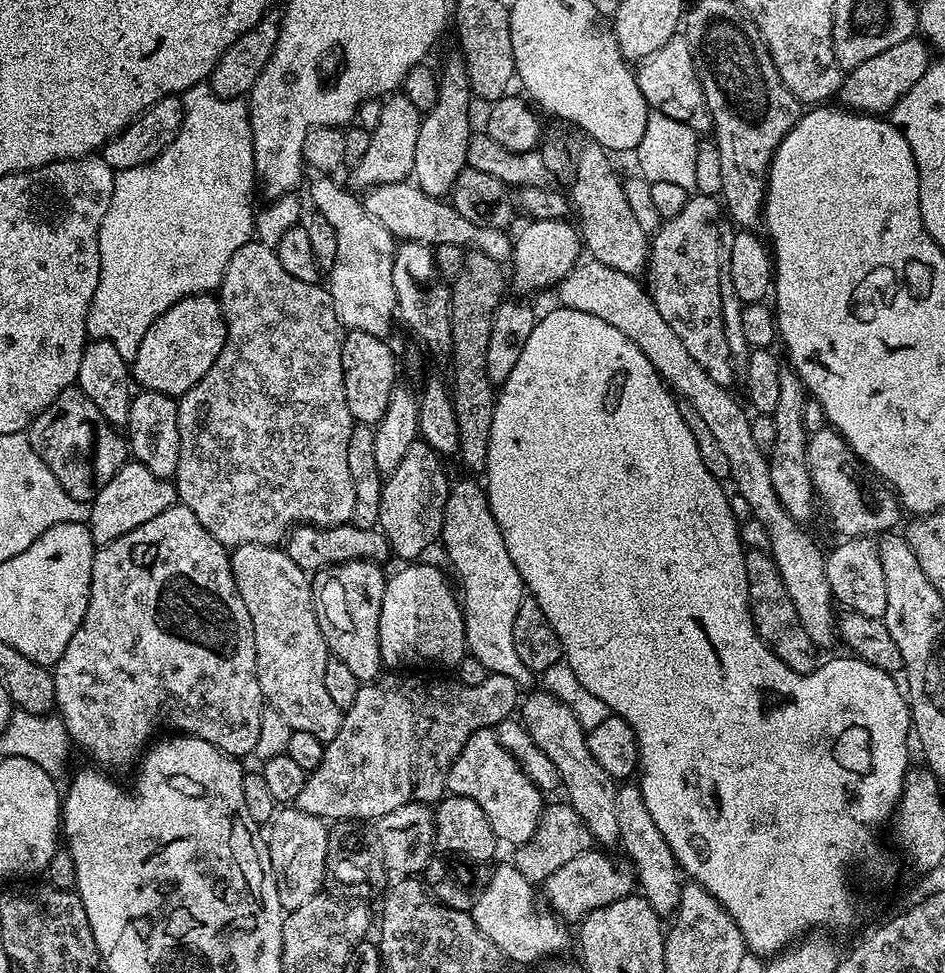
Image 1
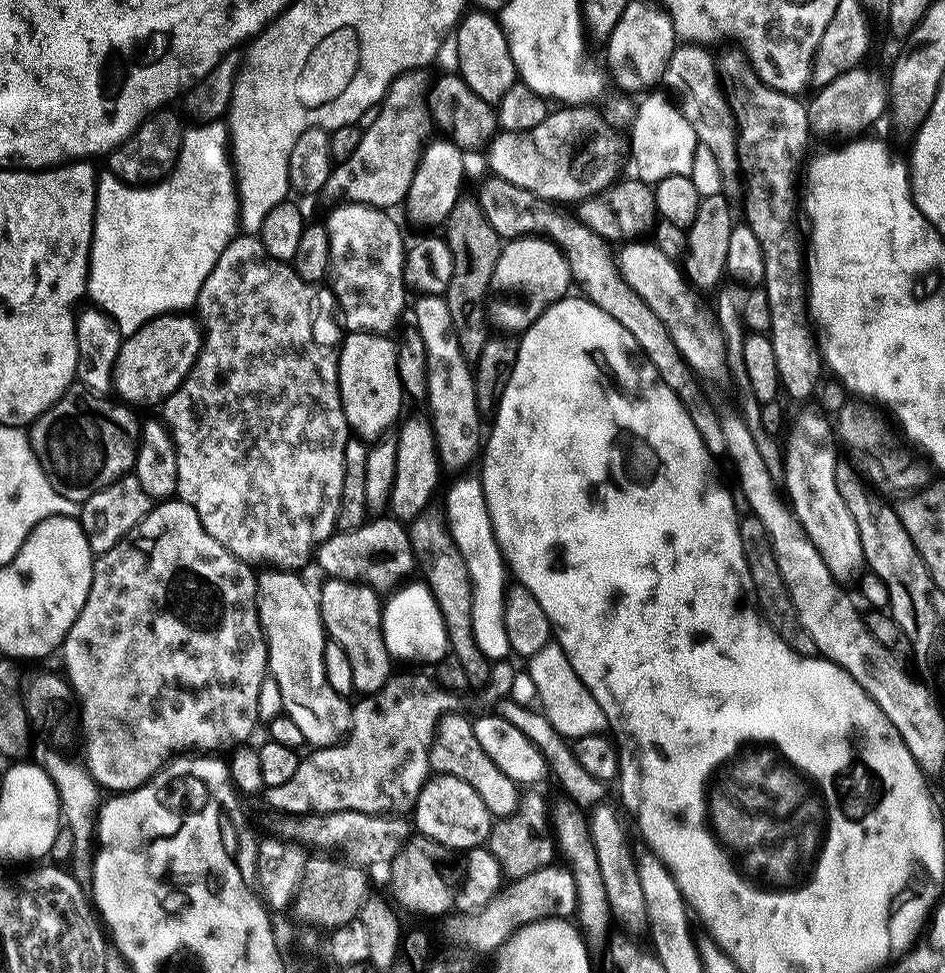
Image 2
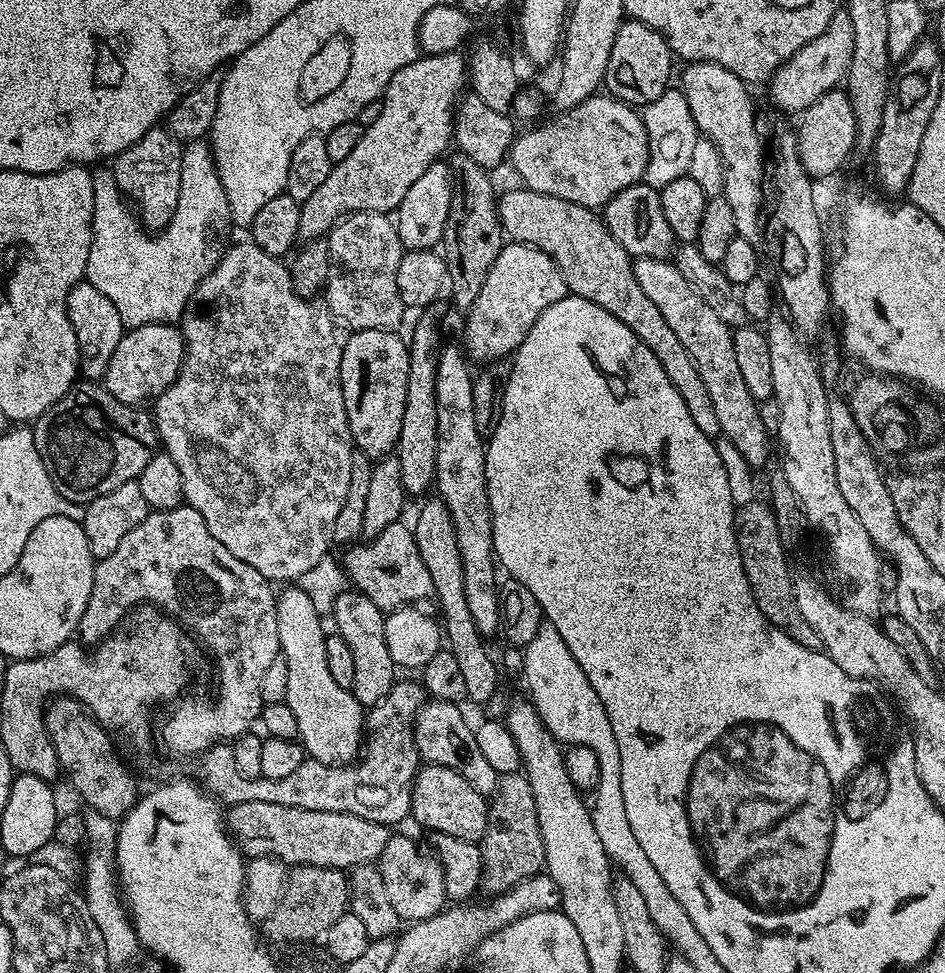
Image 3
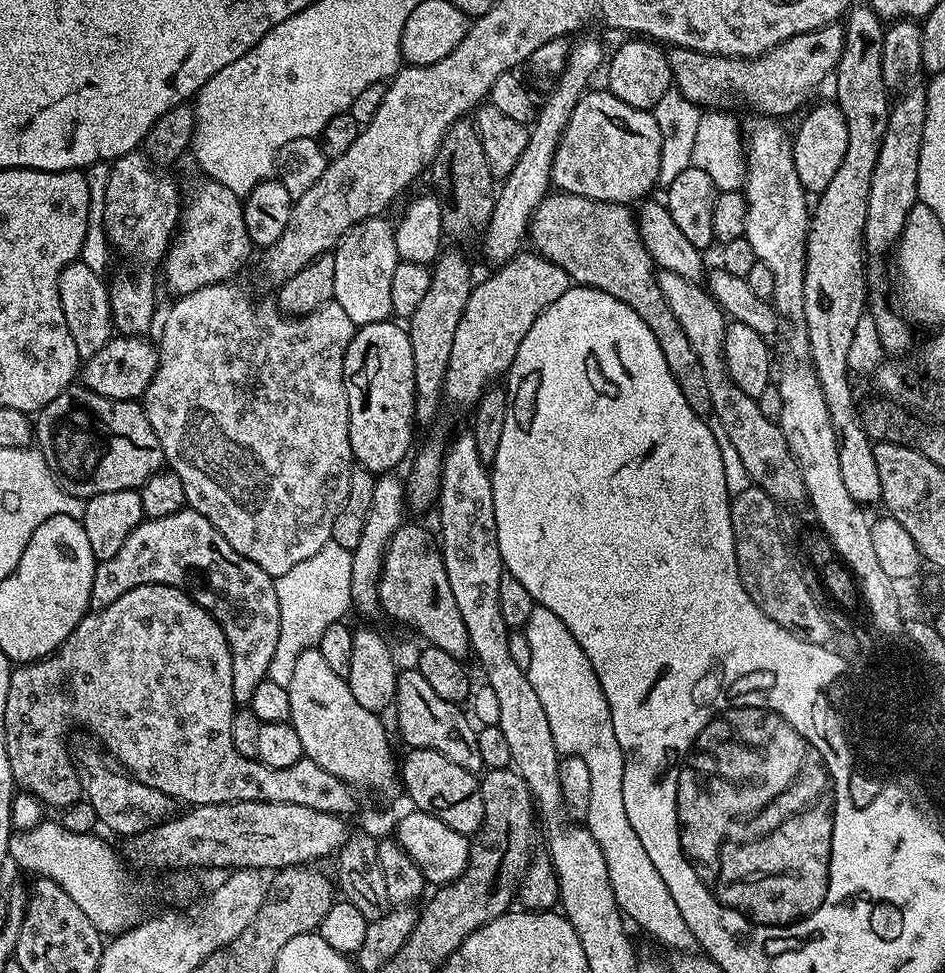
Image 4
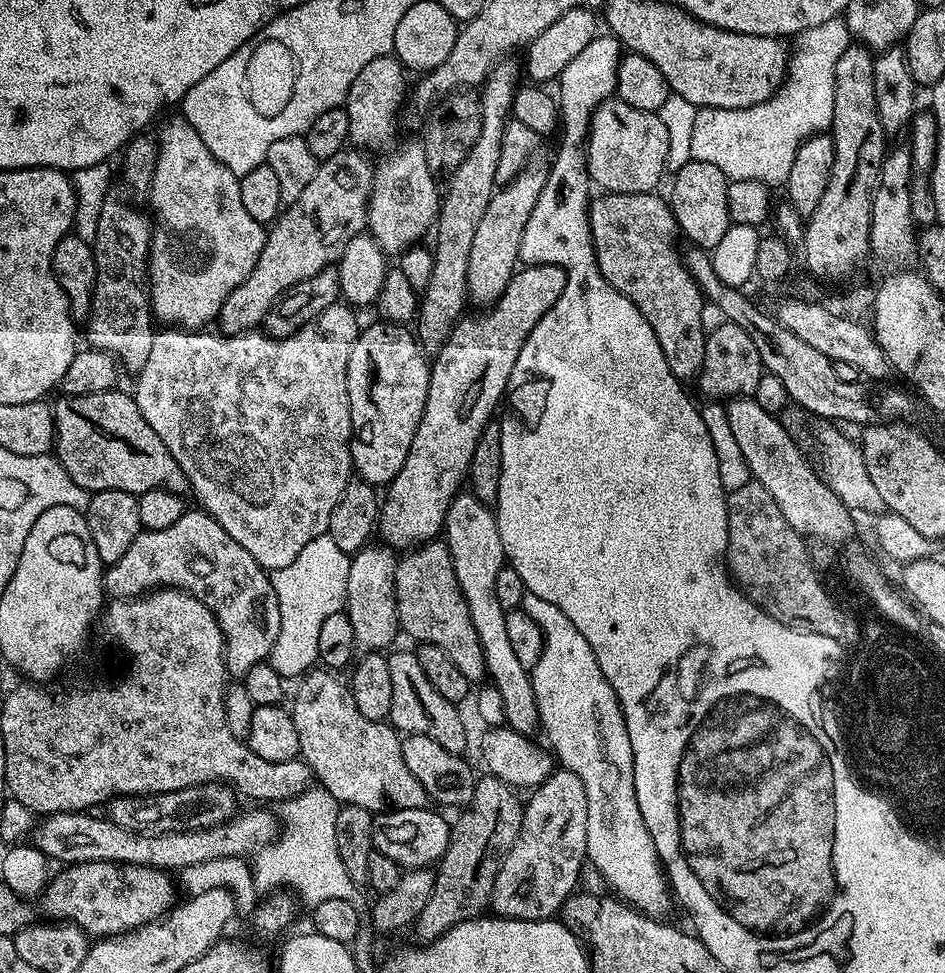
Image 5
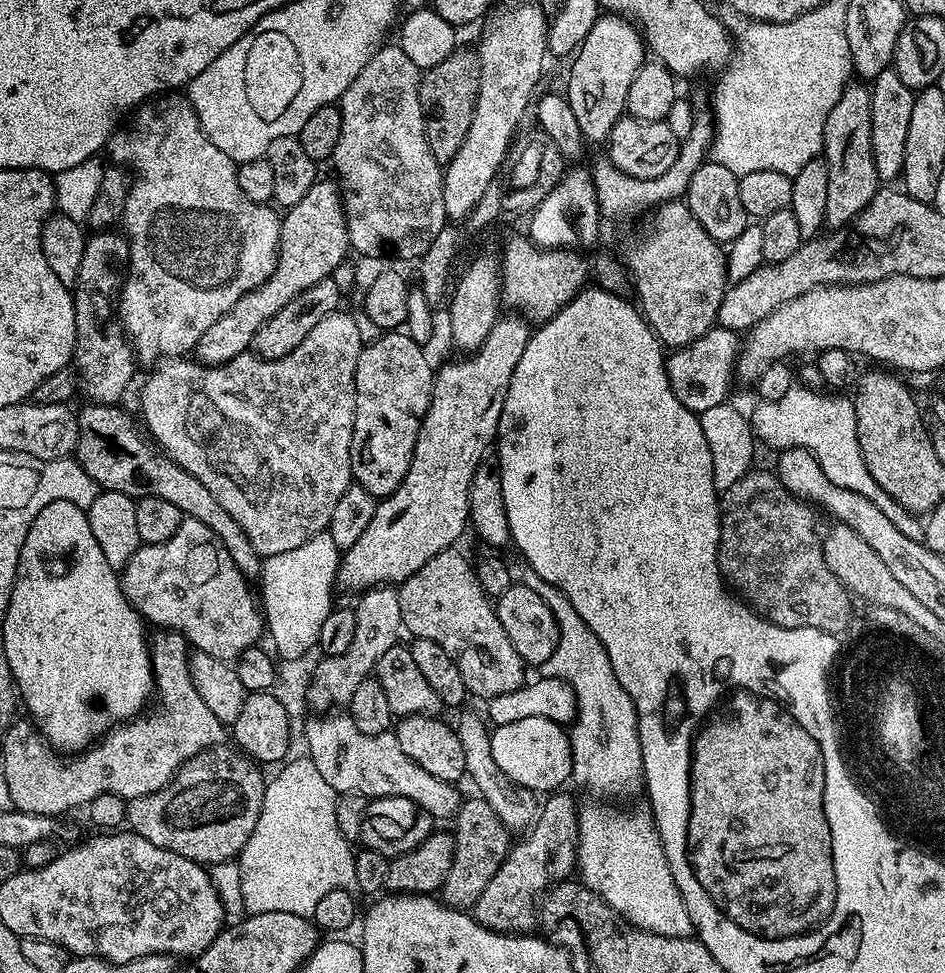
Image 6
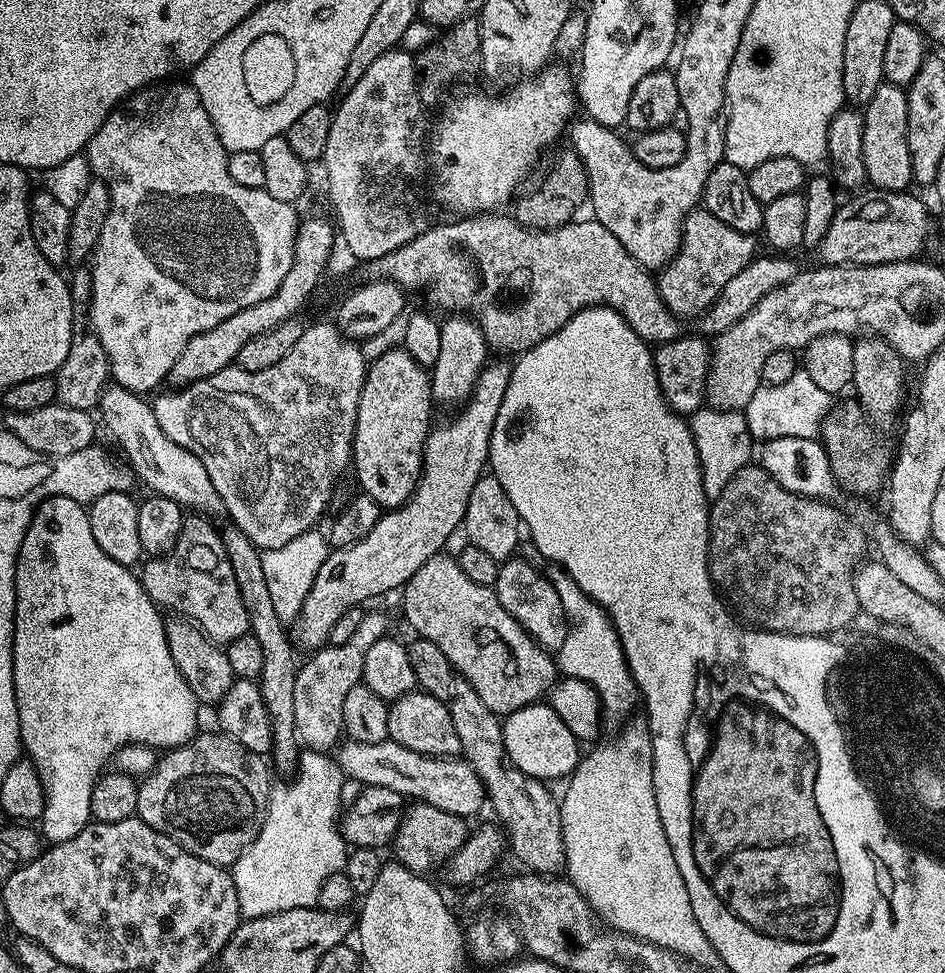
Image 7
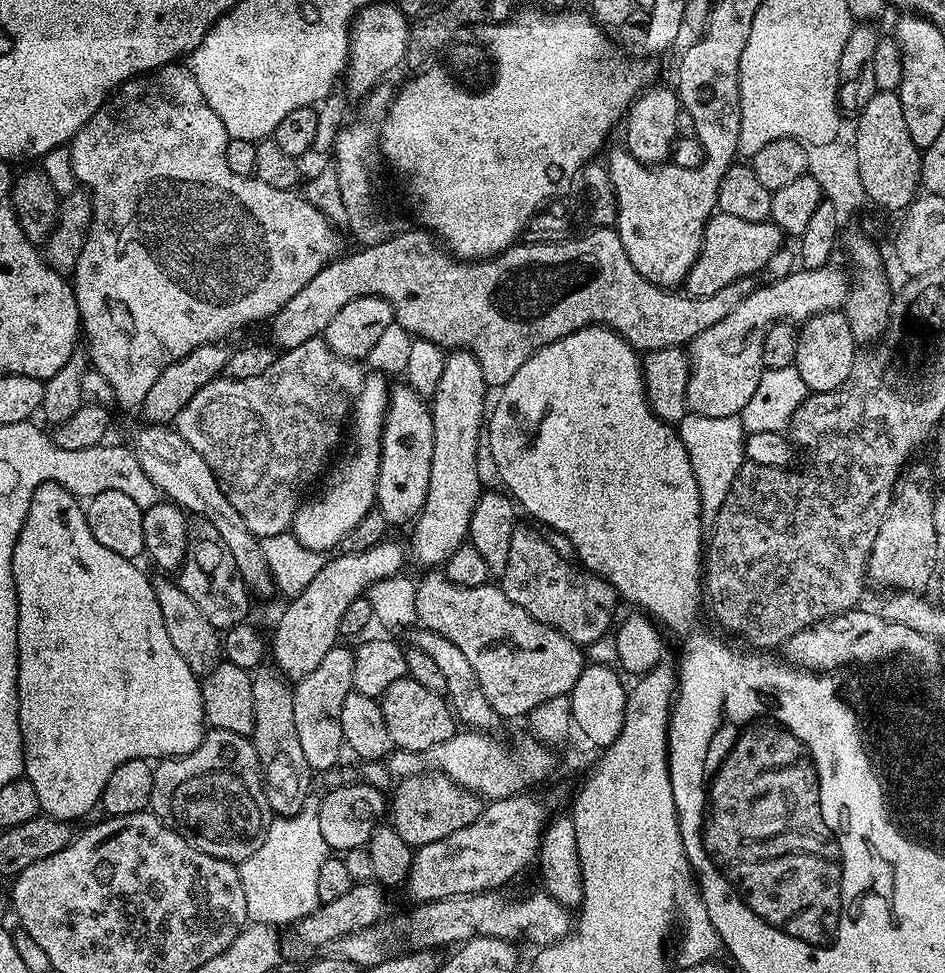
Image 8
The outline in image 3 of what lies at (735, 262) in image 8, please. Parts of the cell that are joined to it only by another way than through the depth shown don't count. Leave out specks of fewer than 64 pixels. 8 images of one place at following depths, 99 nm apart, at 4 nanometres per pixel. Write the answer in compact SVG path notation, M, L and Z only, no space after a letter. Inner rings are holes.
M515 186L498 200L500 210L500 227L505 237L514 244L529 244L542 250L558 266L562 278L566 282L569 293L581 296L614 314L618 322L630 326L634 334L662 362L662 370L666 370L666 378L682 394L682 402L686 402L686 410L690 410L690 418L694 418L694 426L702 430L702 434L716 438L721 435L718 414L714 410L714 402L710 402L710 394L706 391L706 382L702 382L702 374L694 366L690 354L678 342L678 334L666 326L666 318L662 318L662 310L646 298L642 286L638 286L638 278L634 278L633 257L610 234L603 219L593 209L584 208L574 202L566 202L566 198L558 198L550 194L535 192L523 186Z

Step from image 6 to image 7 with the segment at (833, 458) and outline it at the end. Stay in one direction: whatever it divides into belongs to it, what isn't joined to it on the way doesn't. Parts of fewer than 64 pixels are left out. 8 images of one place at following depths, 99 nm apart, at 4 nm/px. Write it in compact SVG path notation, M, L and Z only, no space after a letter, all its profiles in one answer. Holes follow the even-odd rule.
M798 368L793 378L780 386L762 384L744 409L747 429L755 441L767 442L778 437L810 437L815 439L825 417L832 409L831 393L815 385L803 368Z

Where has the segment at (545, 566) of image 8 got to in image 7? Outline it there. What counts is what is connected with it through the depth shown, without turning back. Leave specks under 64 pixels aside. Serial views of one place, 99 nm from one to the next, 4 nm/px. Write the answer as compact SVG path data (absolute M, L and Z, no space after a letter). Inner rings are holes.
M521 558L505 560L500 564L498 578L494 585L494 591L498 602L506 606L506 610L515 620L534 637L542 647L555 650L566 642L566 634L569 630L568 615L564 613L564 604L560 601L558 590L549 582L547 575L540 572L532 564L527 564Z

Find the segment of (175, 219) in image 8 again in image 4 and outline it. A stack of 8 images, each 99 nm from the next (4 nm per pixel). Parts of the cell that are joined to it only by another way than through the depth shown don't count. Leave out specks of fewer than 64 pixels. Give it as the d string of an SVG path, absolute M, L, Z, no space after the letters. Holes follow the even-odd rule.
M207 178L201 179L201 184L192 188L192 193L187 193L186 203L182 208L182 215L178 231L169 247L168 255L162 265L162 280L168 283L168 288L177 297L185 296L204 286L223 284L231 281L232 276L248 260L248 255L254 252L254 245L247 236L246 224L243 221L243 203L241 197L236 196L226 186Z

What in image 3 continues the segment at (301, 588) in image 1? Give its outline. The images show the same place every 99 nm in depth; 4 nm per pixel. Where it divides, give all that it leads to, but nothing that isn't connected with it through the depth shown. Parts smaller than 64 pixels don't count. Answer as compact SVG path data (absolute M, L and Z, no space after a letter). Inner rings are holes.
M288 586L276 601L278 638L282 662L286 666L284 700L294 710L294 722L300 731L298 740L311 759L323 764L350 764L362 751L362 729L366 724L365 709L349 689L330 678L326 666L325 629L320 629L321 613L299 586Z

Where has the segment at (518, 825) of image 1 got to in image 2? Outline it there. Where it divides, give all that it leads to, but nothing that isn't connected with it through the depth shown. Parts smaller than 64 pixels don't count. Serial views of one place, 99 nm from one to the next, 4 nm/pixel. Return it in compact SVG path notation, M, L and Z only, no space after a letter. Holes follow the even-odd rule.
M449 715L438 729L436 741L431 747L432 772L442 776L462 778L462 782L470 782L478 798L486 802L486 810L490 810L493 817L507 818L520 806L521 789L490 760L488 754L483 752L474 736L473 721L469 717L460 715Z

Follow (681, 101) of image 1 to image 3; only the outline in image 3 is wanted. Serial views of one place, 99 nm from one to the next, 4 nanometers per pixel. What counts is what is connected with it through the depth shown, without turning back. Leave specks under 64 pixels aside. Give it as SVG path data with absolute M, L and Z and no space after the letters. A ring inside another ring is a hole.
M698 60L687 65L688 68L680 76L678 81L679 87L682 89L686 102L690 106L690 114L694 114L694 122L696 123L697 129L707 139L711 140L712 145L718 150L720 155L720 161L723 162L722 166L722 182L724 183L724 191L722 195L726 198L726 202L730 202L730 211L734 214L734 226L736 227L737 236L746 238L750 243L759 245L762 240L762 217L766 212L766 200L764 204L764 184L766 188L766 148L764 152L764 136L760 133L760 124L756 121L756 108L752 105L752 96L748 93L749 85L745 81L740 79L738 74L734 74L729 68L723 68L721 64L711 64L709 60Z

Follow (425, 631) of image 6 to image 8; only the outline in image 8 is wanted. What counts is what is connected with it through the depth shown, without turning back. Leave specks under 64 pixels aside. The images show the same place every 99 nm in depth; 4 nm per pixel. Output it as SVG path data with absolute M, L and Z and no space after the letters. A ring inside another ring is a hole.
M428 570L423 575L416 580L416 618L419 627L450 638L450 642L454 642L454 646L466 654L470 666L474 666L474 674L478 674L478 683L482 686L482 694L486 694L486 702L490 702L500 717L527 717L547 699L571 693L574 682L578 682L586 667L586 656L581 645L566 638L566 634L538 622L538 618L526 614L522 606L514 606L514 602L510 602L495 583L467 588L451 584L440 570Z

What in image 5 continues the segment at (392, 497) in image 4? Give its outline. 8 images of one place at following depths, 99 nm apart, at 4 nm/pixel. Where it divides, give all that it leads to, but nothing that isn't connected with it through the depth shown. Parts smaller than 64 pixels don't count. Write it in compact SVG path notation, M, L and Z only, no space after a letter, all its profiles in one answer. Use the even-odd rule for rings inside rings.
M372 542L350 559L350 578L346 578L344 606L354 625L354 642L361 653L383 653L393 647L392 639L400 628L396 613L396 565L398 556L380 542Z

